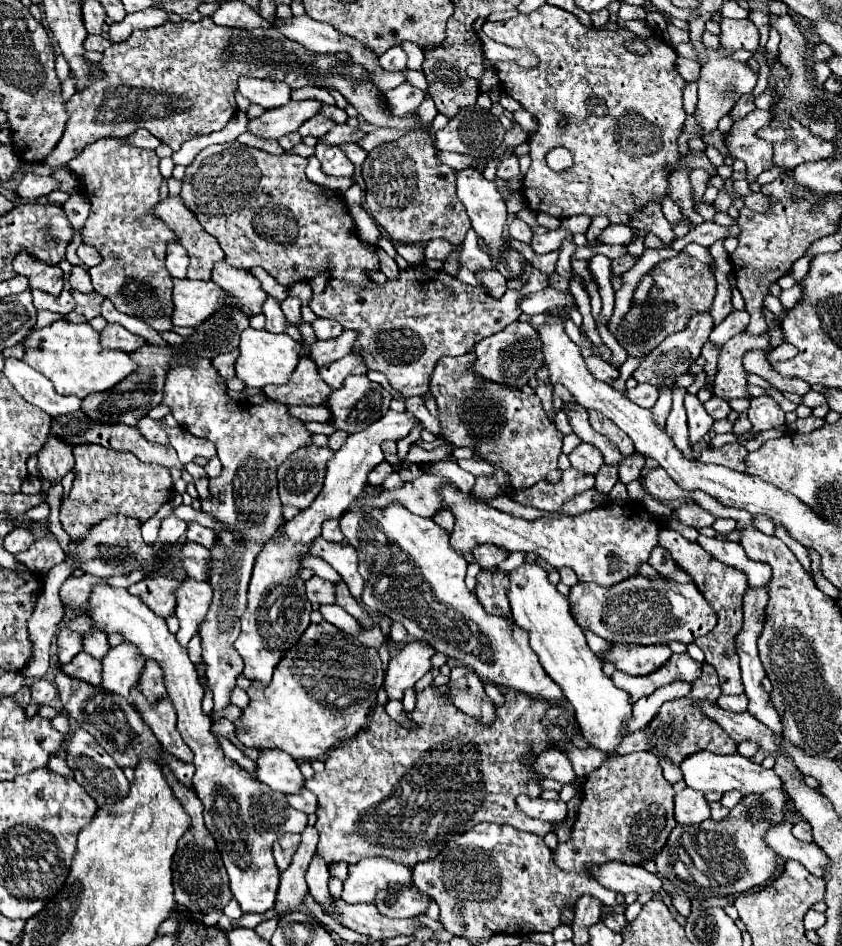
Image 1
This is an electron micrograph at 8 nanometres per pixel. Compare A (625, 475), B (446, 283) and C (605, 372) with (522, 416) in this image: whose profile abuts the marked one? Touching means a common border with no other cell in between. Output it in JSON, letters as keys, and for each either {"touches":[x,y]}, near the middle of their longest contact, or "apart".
{"A":"apart","B":{"touches":[439,361]},"C":"apart"}

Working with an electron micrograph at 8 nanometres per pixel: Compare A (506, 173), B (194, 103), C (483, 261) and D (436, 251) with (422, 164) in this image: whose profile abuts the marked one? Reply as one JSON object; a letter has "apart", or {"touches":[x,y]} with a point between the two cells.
{"A":"apart","B":{"touches":[419,130]},"C":{"touches":[465,235]},"D":{"touches":[442,238]}}

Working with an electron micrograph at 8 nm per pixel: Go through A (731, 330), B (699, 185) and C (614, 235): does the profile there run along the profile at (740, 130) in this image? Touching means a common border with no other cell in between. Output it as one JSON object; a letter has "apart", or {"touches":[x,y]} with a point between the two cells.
{"A":"apart","B":"apart","C":"apart"}

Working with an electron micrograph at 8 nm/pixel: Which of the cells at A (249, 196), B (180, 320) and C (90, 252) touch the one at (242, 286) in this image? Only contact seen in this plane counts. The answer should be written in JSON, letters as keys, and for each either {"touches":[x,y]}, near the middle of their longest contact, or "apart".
{"A":{"touches":[235,266]},"B":{"touches":[221,288]},"C":"apart"}

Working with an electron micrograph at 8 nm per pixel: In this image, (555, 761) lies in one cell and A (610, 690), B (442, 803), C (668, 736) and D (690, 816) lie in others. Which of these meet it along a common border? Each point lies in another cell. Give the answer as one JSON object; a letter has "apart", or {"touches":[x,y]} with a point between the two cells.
{"A":"apart","B":{"touches":[536,759]},"C":"apart","D":"apart"}

